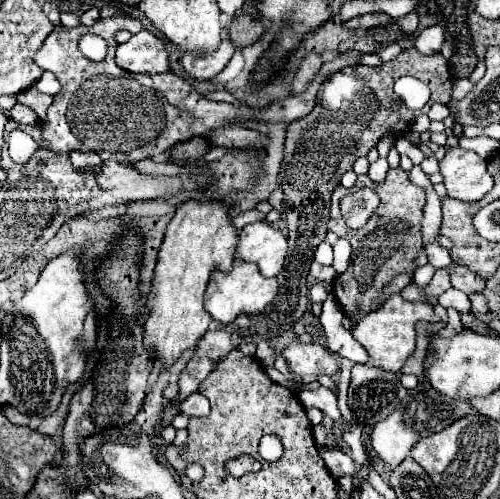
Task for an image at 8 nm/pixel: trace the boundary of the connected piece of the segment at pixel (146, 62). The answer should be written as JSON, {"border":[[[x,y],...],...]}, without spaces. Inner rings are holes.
{"border":[[[150,30],[134,34],[116,50],[116,64],[128,72],[158,74],[170,70],[166,42]]]}

